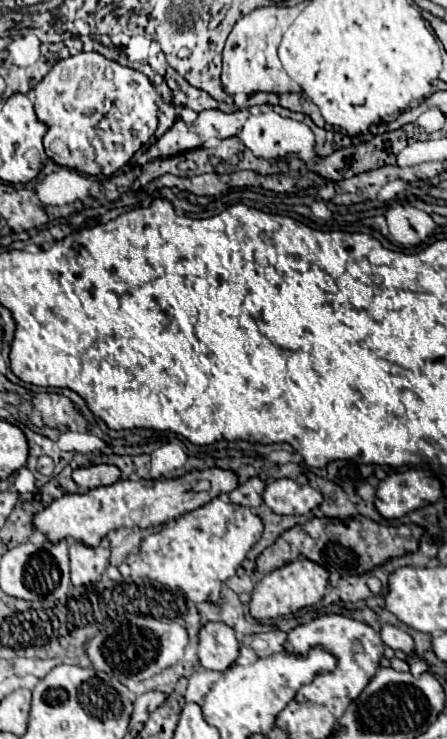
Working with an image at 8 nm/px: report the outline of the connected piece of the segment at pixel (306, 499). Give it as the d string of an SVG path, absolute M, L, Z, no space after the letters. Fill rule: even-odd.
M276 479L266 485L264 503L278 515L306 515L320 507L322 495L310 485L298 485L292 479Z

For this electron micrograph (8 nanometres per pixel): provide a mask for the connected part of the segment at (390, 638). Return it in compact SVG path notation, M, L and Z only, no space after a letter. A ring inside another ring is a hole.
M384 625L382 631L380 631L380 637L382 637L384 645L392 647L394 651L402 651L402 653L406 653L406 655L414 651L414 641L412 641L412 637L410 637L406 631L402 631L402 629L394 627L394 625Z

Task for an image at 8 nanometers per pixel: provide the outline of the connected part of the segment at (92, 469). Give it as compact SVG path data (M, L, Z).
M90 465L90 467L78 467L72 473L72 479L76 485L94 489L102 485L112 485L120 479L120 469L116 465Z

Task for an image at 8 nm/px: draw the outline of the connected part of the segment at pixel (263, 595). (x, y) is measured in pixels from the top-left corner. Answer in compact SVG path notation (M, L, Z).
M296 559L262 577L262 581L252 591L250 615L262 621L262 619L276 619L280 615L294 613L302 607L318 603L326 593L326 585L328 585L328 571L324 567L320 567L310 559Z

